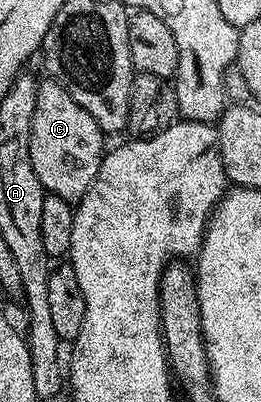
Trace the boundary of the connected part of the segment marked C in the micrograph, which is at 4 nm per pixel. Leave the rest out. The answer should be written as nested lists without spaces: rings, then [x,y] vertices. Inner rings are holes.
[[[45,79],[38,84],[35,95],[35,119],[31,119],[31,167],[35,167],[35,175],[39,183],[45,188],[46,194],[51,197],[58,197],[70,203],[76,203],[87,195],[91,183],[95,183],[95,175],[99,175],[101,158],[107,152],[106,134],[101,132],[99,123],[71,99],[71,95],[59,82],[52,79]]]

